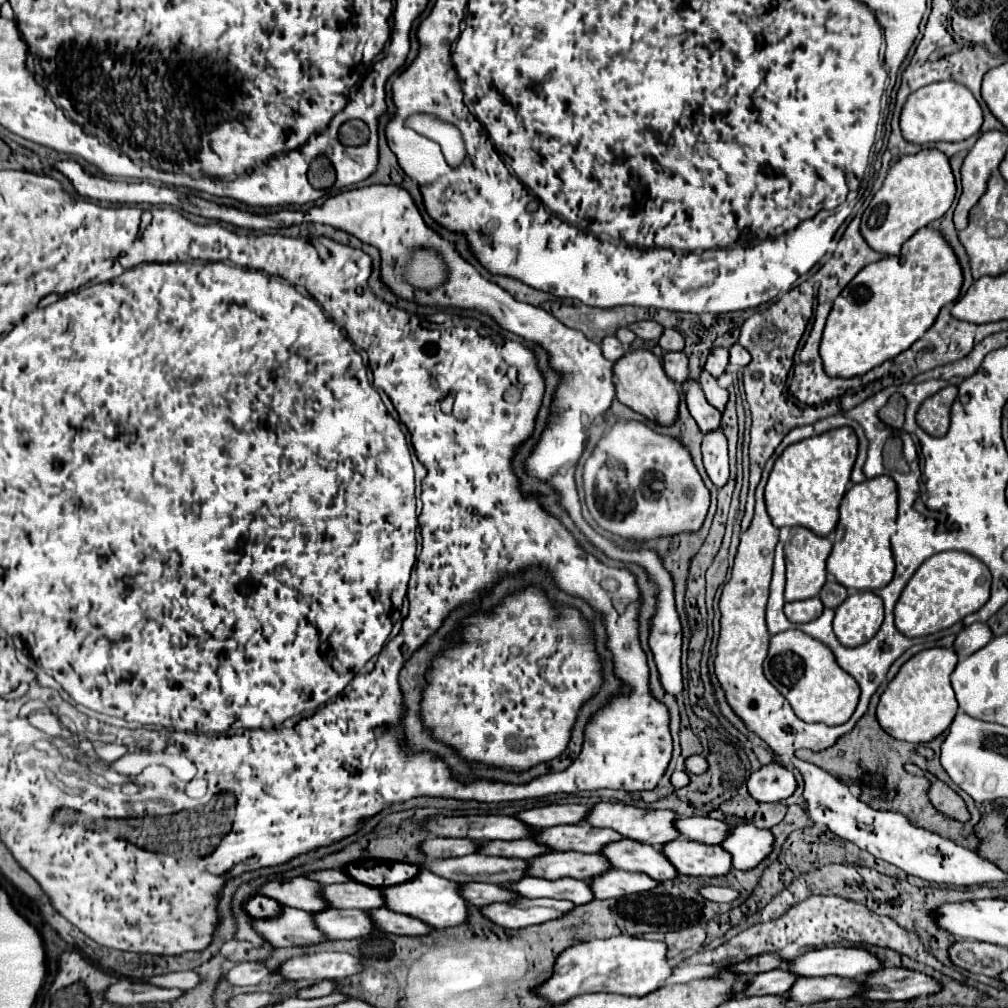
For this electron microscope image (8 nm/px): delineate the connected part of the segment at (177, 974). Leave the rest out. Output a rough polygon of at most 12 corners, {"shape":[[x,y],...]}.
{"shape":[[172,971],[146,979],[156,987],[192,989],[200,983],[194,971]]}

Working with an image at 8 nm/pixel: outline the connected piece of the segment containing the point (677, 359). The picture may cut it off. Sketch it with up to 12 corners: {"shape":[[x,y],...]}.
{"shape":[[664,353],[666,375],[676,383],[688,379],[688,359],[680,353]]}

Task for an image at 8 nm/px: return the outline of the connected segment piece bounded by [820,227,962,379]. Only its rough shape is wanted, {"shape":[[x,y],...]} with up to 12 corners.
{"shape":[[918,229],[834,299],[824,371],[894,359],[958,299],[946,239]]}

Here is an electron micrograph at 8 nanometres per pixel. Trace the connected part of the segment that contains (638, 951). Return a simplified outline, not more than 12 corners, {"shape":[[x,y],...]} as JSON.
{"shape":[[618,935],[576,943],[536,989],[646,995],[670,977],[666,945]]}

